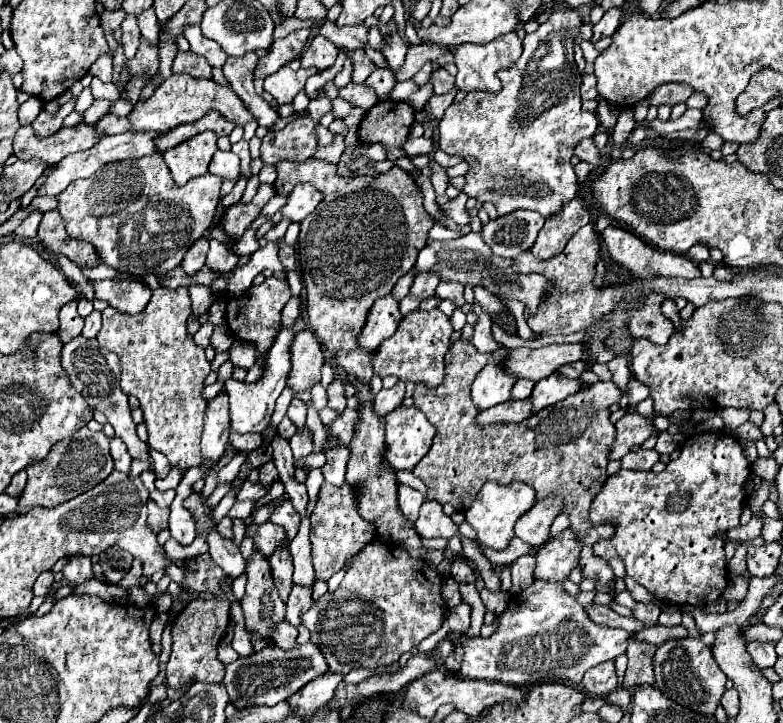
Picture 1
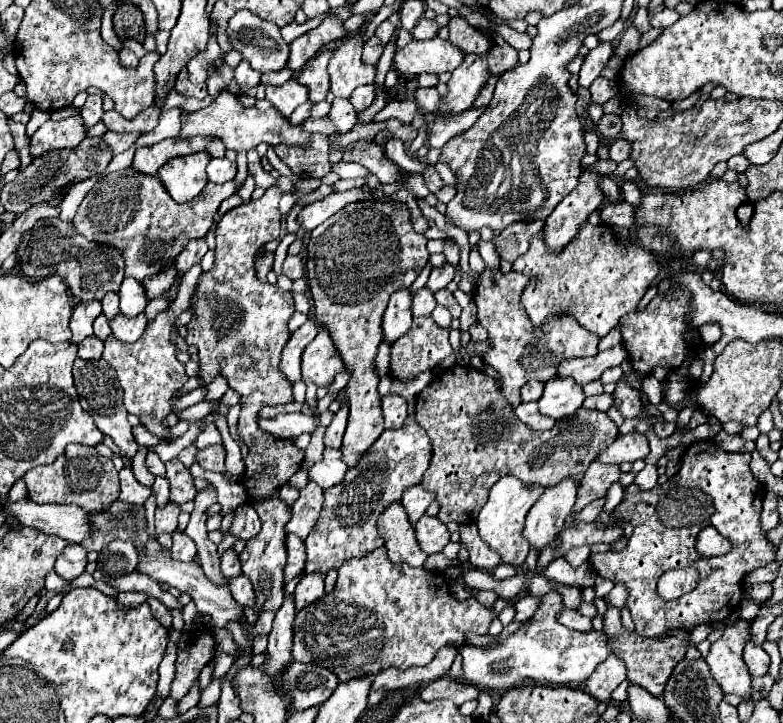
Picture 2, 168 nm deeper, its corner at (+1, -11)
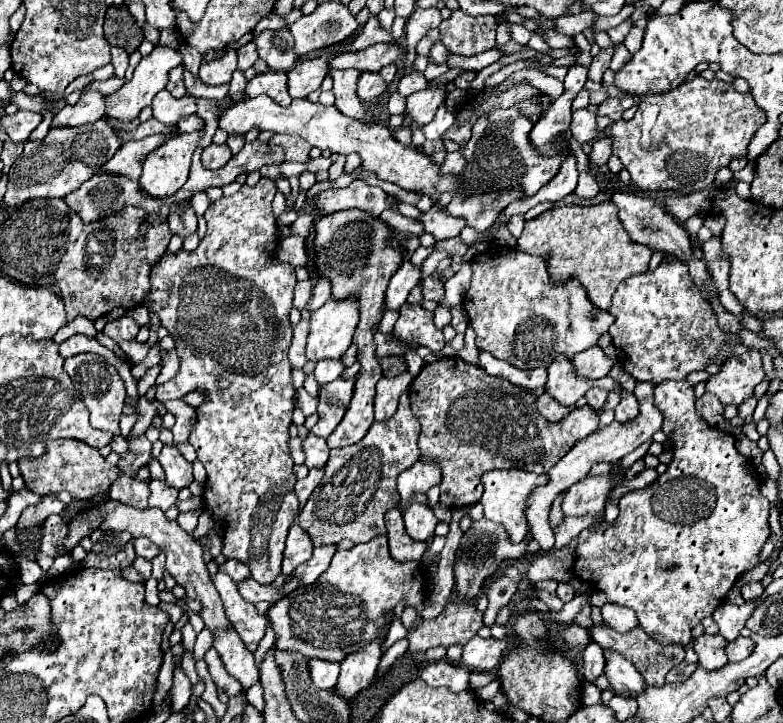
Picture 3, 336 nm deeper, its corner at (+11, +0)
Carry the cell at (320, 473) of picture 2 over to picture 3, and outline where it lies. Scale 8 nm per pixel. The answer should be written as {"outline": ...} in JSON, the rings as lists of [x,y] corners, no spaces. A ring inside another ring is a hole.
{"outline":[[[309,432],[309,436],[303,440],[303,452],[305,452],[305,466],[307,468],[317,468],[325,466],[329,460],[329,446],[325,438],[319,438]]]}

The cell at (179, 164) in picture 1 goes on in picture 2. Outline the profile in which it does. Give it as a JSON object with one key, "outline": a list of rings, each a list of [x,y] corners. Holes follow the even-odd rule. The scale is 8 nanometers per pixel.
{"outline":[[[207,151],[175,157],[159,169],[159,179],[177,203],[189,203],[207,185],[205,167],[211,161]]]}

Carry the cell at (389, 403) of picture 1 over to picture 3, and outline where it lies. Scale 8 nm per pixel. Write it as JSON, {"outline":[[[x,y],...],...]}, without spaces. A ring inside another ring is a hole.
{"outline":[[[403,372],[395,378],[381,378],[377,382],[377,394],[375,394],[375,420],[385,422],[389,420],[399,404],[399,396],[409,388],[413,376],[409,372]]]}

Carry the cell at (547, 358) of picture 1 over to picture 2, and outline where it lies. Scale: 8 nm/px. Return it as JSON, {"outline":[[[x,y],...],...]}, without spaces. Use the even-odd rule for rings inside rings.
{"outline":[[[617,345],[613,349],[599,351],[593,357],[565,359],[557,365],[557,377],[573,377],[579,385],[585,385],[585,381],[599,379],[605,369],[621,365],[625,357],[627,357],[627,349],[623,345]]]}

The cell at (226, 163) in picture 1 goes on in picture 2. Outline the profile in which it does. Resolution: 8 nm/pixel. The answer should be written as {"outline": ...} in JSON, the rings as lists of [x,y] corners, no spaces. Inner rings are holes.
{"outline":[[[211,159],[207,165],[207,177],[211,183],[231,181],[237,173],[237,165],[229,159]]]}

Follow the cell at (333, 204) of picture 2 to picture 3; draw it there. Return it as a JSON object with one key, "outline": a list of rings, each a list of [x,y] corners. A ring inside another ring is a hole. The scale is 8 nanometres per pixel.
{"outline":[[[363,180],[353,182],[349,188],[329,188],[315,198],[315,208],[323,214],[333,214],[337,210],[359,208],[379,218],[383,210],[397,206],[399,200],[381,188],[369,186]]]}

